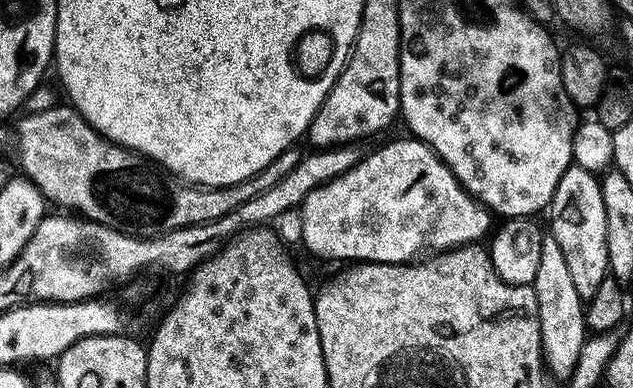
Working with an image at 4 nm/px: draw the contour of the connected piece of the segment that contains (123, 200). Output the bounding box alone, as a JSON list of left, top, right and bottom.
[16,104,302,239]

